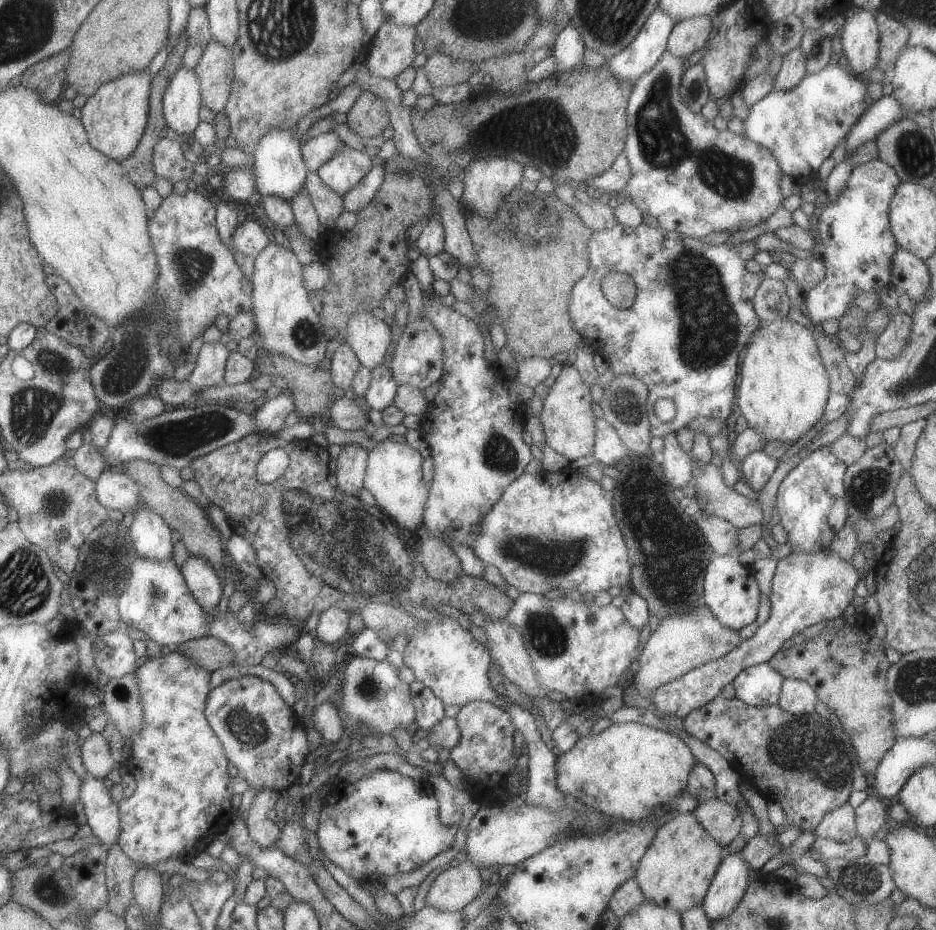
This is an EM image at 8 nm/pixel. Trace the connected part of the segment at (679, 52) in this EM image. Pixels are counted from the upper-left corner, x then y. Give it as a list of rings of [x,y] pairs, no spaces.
[[[709,16],[688,18],[677,22],[672,27],[667,51],[687,62],[694,52],[704,49],[712,32],[712,26],[712,19]]]

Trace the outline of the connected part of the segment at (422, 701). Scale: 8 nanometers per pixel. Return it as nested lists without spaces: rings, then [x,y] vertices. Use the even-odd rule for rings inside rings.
[[[417,678],[410,685],[410,694],[412,694],[414,708],[417,710],[417,726],[420,733],[425,734],[445,717],[445,704]]]

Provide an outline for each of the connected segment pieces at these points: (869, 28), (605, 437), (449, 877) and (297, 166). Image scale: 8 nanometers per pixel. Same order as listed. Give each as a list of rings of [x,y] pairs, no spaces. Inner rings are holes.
[[[853,5],[853,8],[846,10],[846,14],[843,15],[846,17],[841,38],[843,52],[849,60],[849,69],[865,78],[870,70],[878,68],[878,60],[880,60],[880,34],[875,13]]]
[[[606,419],[596,420],[596,444],[592,455],[603,465],[613,467],[617,467],[630,455],[616,428]]]
[[[462,855],[435,878],[426,894],[426,907],[442,912],[462,911],[485,884],[480,869],[467,859],[467,855]]]
[[[270,128],[270,132],[258,140],[256,150],[252,155],[256,190],[259,196],[278,196],[286,202],[292,202],[294,196],[300,194],[300,190],[305,187],[305,178],[309,173],[300,151],[300,144],[295,132],[282,130],[282,128]]]

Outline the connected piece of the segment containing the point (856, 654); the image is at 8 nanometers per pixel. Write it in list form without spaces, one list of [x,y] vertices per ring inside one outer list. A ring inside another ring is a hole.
[[[864,612],[829,620],[818,636],[806,639],[801,645],[781,648],[768,662],[784,679],[808,682],[816,691],[817,698],[828,706],[832,714],[837,714],[868,780],[874,778],[884,754],[897,741],[888,696],[891,663],[885,653],[886,641],[876,634],[874,622],[874,618]]]

